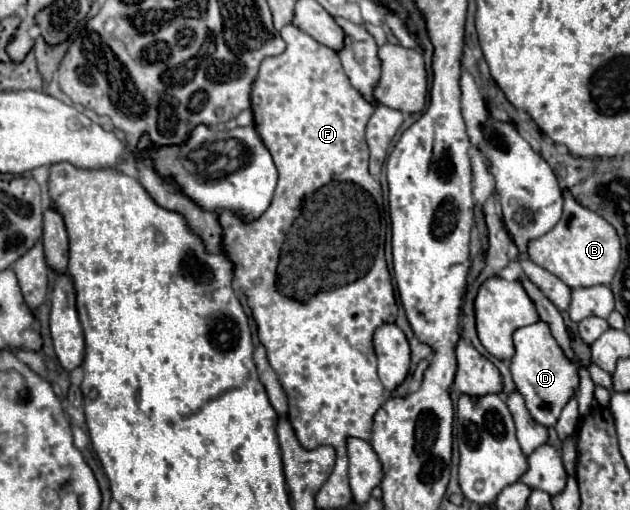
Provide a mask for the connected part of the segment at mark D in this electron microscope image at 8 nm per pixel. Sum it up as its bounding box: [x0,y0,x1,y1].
[510,321,578,427]

